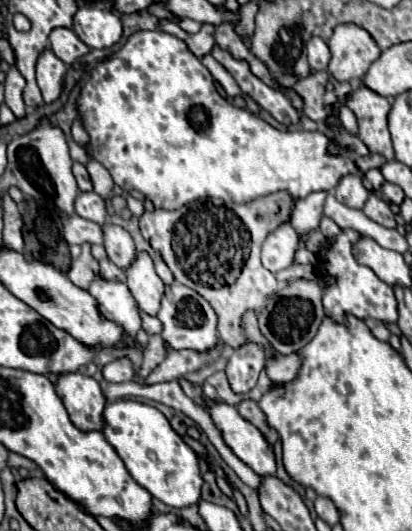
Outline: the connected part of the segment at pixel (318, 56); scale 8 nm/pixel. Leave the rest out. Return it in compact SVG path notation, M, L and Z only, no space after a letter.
M313 37L307 43L307 51L309 51L309 65L311 65L313 71L327 69L327 63L331 59L331 53L329 53L327 43L321 37Z

